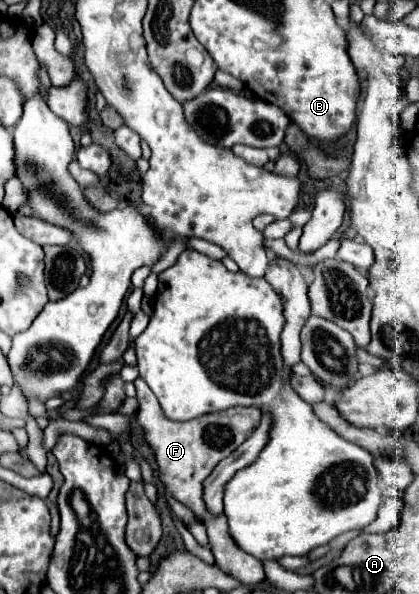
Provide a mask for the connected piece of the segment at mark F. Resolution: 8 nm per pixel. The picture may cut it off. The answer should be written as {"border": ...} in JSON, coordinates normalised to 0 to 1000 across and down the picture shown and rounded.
{"border":[[[327,636],[322,653],[337,687],[322,697],[322,710],[341,721],[346,744],[360,751],[370,764],[370,781],[379,785],[379,805],[389,811],[394,828],[408,832],[422,845],[456,855],[475,869],[475,875],[489,875],[494,862],[484,859],[484,808],[532,771],[542,771],[566,751],[575,751],[604,731],[604,724],[618,717],[623,694],[613,687],[561,684],[532,694],[484,697],[461,707],[413,710],[389,700],[389,690],[370,673],[370,663],[346,646],[346,640]]]}

